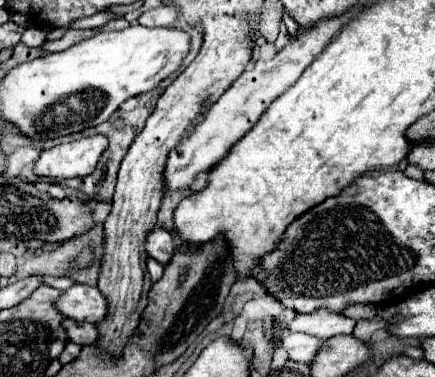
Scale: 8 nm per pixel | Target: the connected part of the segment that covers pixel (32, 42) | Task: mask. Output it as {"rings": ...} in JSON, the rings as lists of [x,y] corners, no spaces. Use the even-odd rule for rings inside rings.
{"rings":[[[27,27],[21,37],[21,42],[30,48],[39,47],[46,40],[47,34],[44,29]]]}

